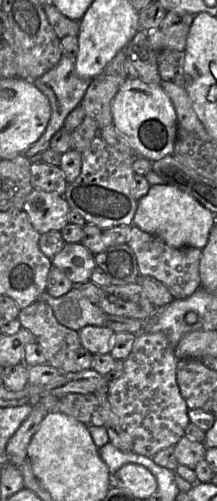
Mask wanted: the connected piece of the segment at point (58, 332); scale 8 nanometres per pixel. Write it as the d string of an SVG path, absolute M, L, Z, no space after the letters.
M38 300L20 310L18 319L22 328L31 332L35 342L42 347L47 364L56 368L61 374L78 373L92 368L93 354L83 347L77 331L65 327L57 321L48 302Z

